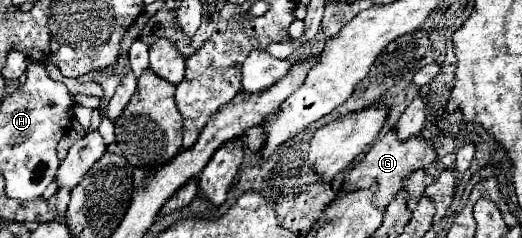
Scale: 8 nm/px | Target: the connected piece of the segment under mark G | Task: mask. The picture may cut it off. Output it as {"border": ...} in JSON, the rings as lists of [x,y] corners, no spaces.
{"border":[[[390,130],[382,140],[378,140],[368,152],[366,156],[354,164],[354,168],[348,172],[348,176],[342,182],[342,190],[344,192],[354,192],[360,188],[370,188],[372,184],[378,184],[378,190],[374,194],[374,206],[378,210],[386,210],[386,206],[396,198],[396,194],[400,190],[404,190],[402,180],[406,176],[410,176],[412,172],[432,164],[436,160],[436,150],[432,148],[432,144],[428,140],[424,140],[422,136],[412,136],[412,140],[406,142],[398,142],[396,140],[396,132]]]}

